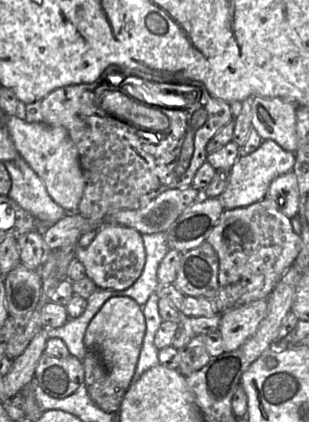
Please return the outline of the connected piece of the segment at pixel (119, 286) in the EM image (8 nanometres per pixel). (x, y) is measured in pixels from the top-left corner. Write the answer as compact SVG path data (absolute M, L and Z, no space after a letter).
M107 223L99 227L95 238L87 247L77 246L76 257L83 264L86 275L98 288L122 291L140 277L146 253L140 232L131 227Z

